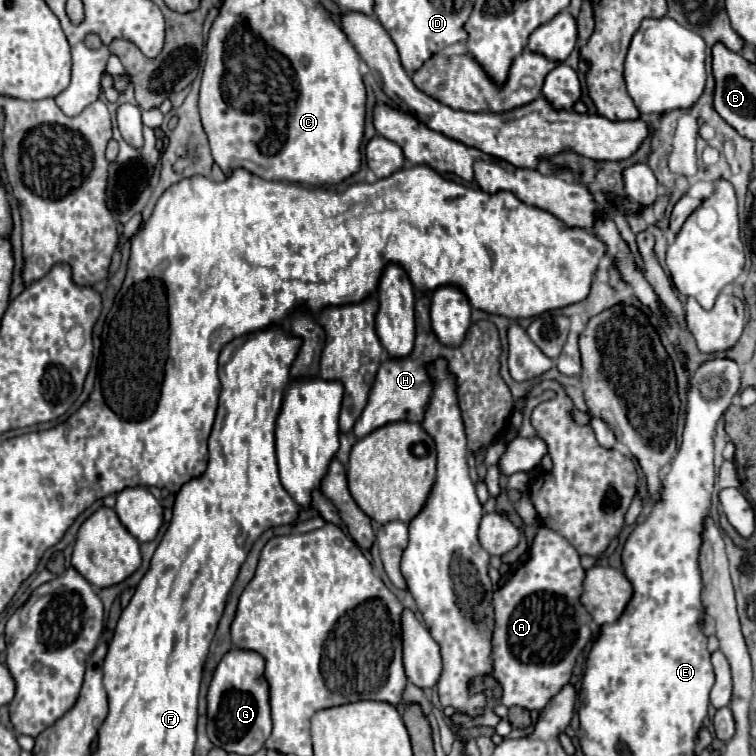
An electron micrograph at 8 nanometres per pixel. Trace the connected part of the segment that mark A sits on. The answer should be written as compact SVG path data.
M540 526L532 548L530 560L522 564L516 574L494 592L494 612L496 612L496 630L494 630L494 678L502 686L502 704L504 706L522 706L526 710L542 710L548 700L558 694L558 690L570 682L576 656L582 652L586 642L592 638L592 616L586 612L580 596L584 592L584 568L580 566L580 556L574 546L562 538L558 532Z

